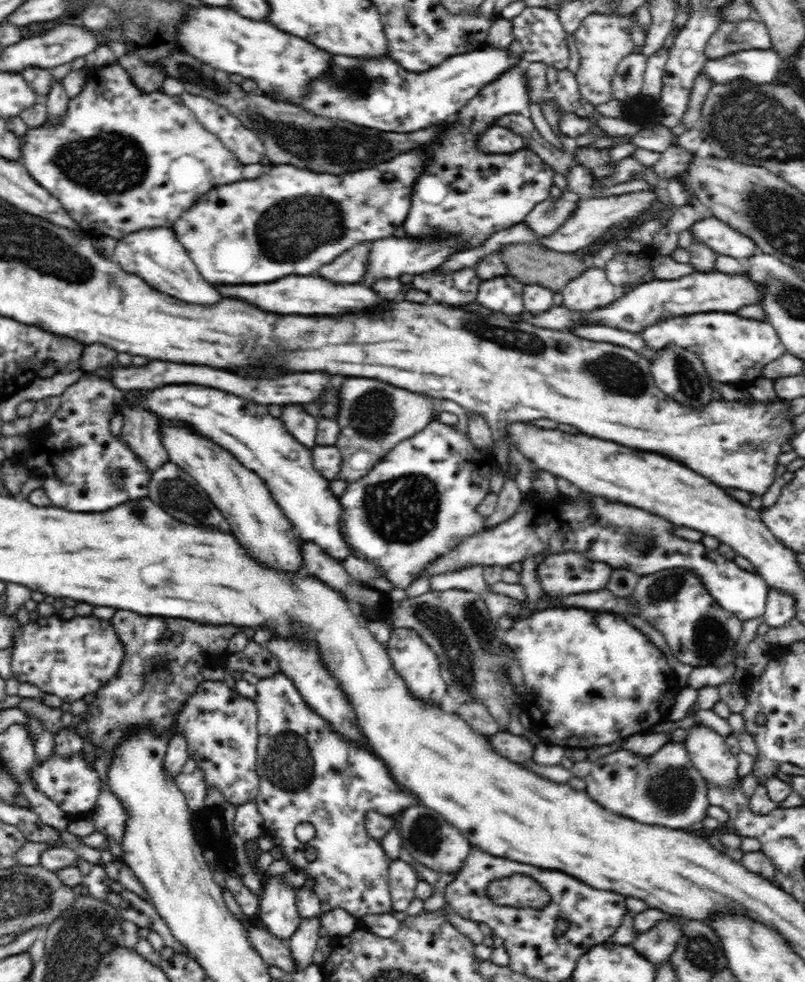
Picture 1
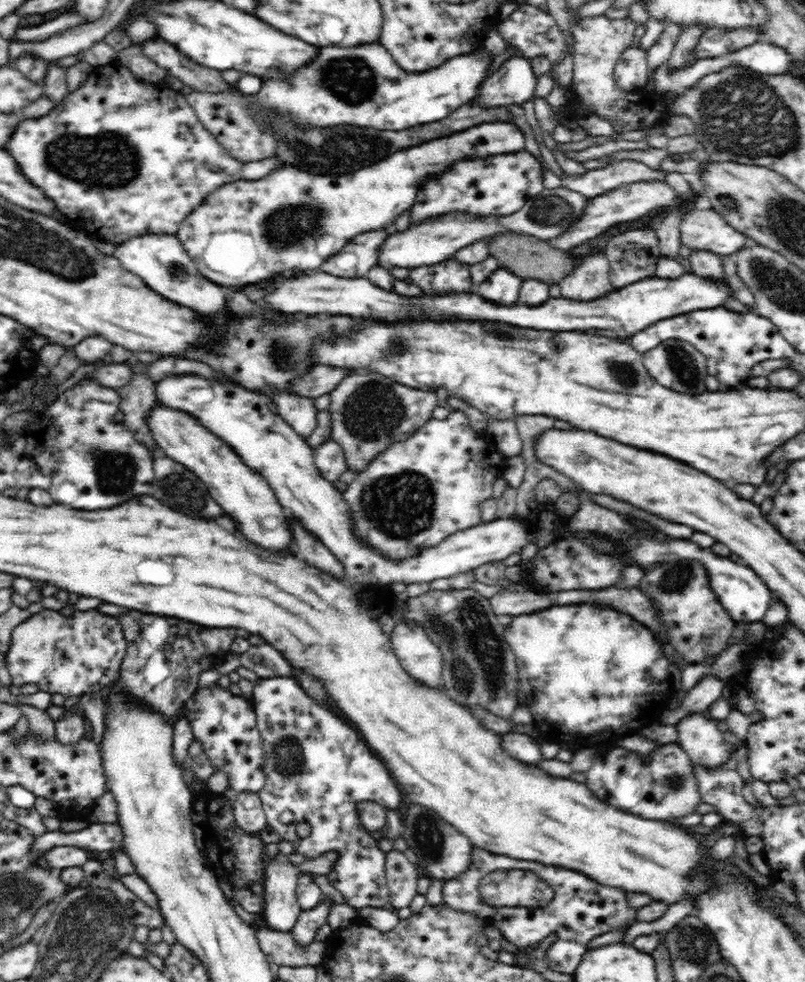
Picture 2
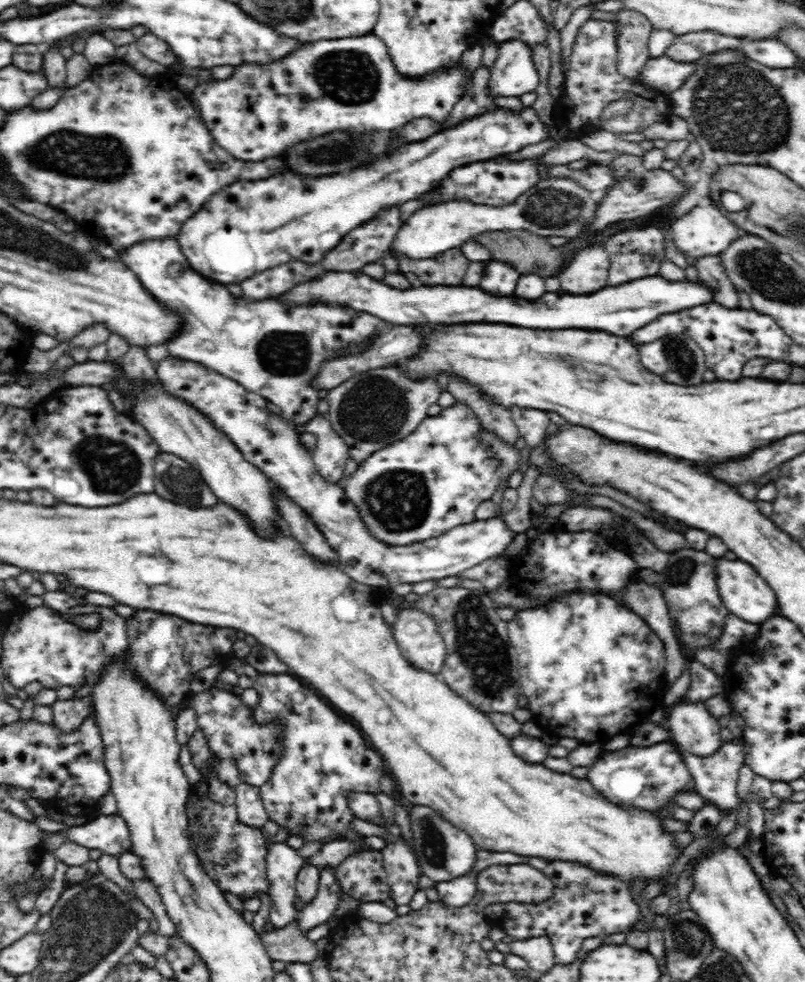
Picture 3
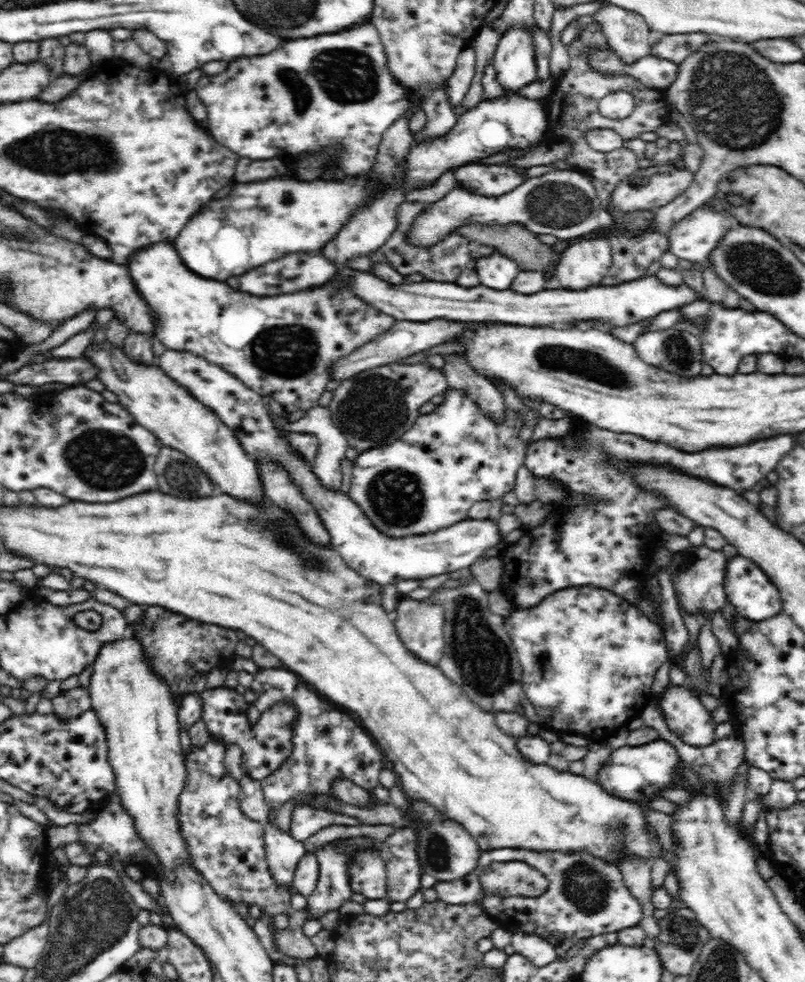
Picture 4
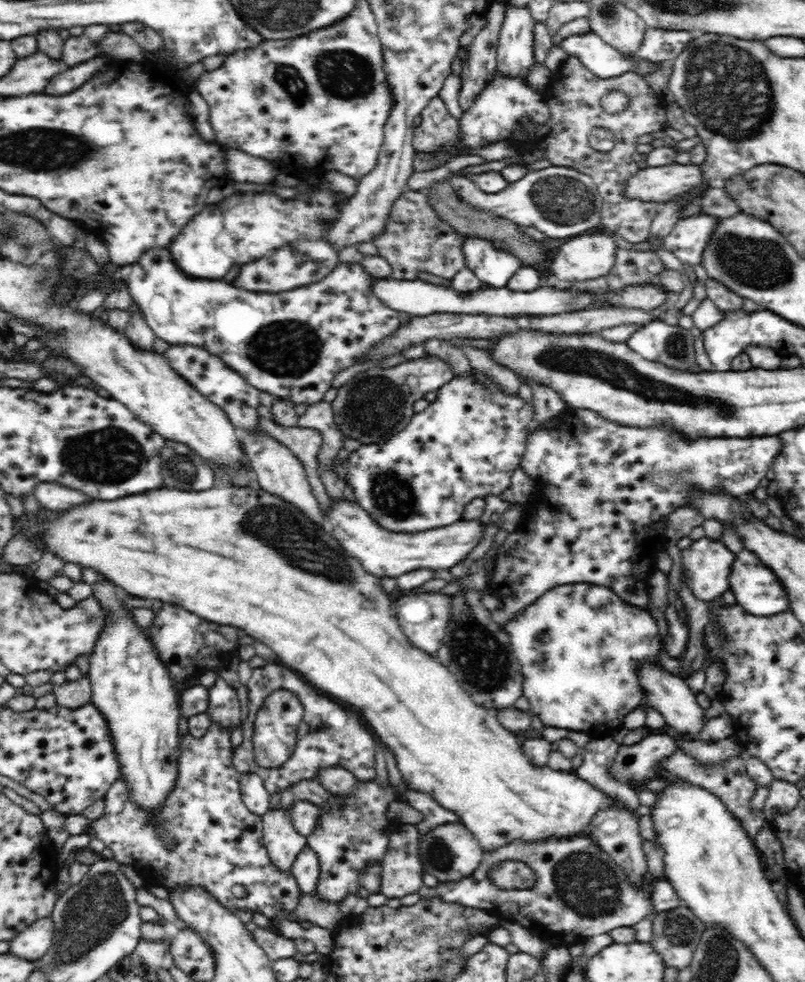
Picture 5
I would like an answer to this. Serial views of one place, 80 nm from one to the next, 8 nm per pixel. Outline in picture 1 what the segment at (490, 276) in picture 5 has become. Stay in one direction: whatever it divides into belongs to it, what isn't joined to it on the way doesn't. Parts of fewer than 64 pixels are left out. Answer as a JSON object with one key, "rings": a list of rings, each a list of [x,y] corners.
{"rings":[[[508,275],[482,281],[478,288],[478,304],[494,312],[518,313],[524,308],[522,300],[524,284]]]}

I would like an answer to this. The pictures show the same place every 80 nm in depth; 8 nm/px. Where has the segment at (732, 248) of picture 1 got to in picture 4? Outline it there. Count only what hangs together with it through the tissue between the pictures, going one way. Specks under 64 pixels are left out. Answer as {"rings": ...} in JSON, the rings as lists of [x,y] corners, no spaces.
{"rings":[[[704,205],[678,221],[668,232],[668,260],[683,258],[692,263],[706,263],[710,252],[718,248],[722,236],[738,222],[732,214],[718,213]]]}

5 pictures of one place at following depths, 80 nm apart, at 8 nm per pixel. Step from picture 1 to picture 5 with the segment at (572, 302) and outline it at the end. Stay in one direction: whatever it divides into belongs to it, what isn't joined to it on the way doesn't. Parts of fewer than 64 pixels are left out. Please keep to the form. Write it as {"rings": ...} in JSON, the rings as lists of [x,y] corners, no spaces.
{"rings":[[[581,234],[560,246],[552,272],[562,282],[594,280],[614,266],[617,245],[610,234]]]}

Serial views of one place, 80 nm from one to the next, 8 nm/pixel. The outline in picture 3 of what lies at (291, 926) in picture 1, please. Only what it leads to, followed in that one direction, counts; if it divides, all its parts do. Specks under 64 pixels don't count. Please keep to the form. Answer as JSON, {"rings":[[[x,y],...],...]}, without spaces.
{"rings":[[[268,841],[266,875],[270,882],[270,893],[273,899],[268,922],[279,929],[296,920],[299,911],[296,909],[296,880],[306,860],[300,856],[298,849],[286,845],[286,842]]]}

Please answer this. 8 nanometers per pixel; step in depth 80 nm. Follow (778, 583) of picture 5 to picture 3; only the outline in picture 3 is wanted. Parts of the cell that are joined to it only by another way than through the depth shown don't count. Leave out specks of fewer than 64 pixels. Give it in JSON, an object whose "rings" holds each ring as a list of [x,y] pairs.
{"rings":[[[718,558],[717,584],[719,594],[728,612],[744,619],[746,622],[760,624],[778,612],[778,601],[773,588],[765,581],[764,577],[748,561]]]}

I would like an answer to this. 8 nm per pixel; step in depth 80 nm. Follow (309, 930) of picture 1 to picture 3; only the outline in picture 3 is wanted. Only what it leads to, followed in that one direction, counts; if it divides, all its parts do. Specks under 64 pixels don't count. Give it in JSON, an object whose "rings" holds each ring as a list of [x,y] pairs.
{"rings":[[[321,870],[318,892],[314,900],[305,904],[304,908],[297,914],[296,920],[299,929],[304,935],[319,924],[326,924],[339,907],[341,878],[339,874],[334,876],[334,870]]]}

